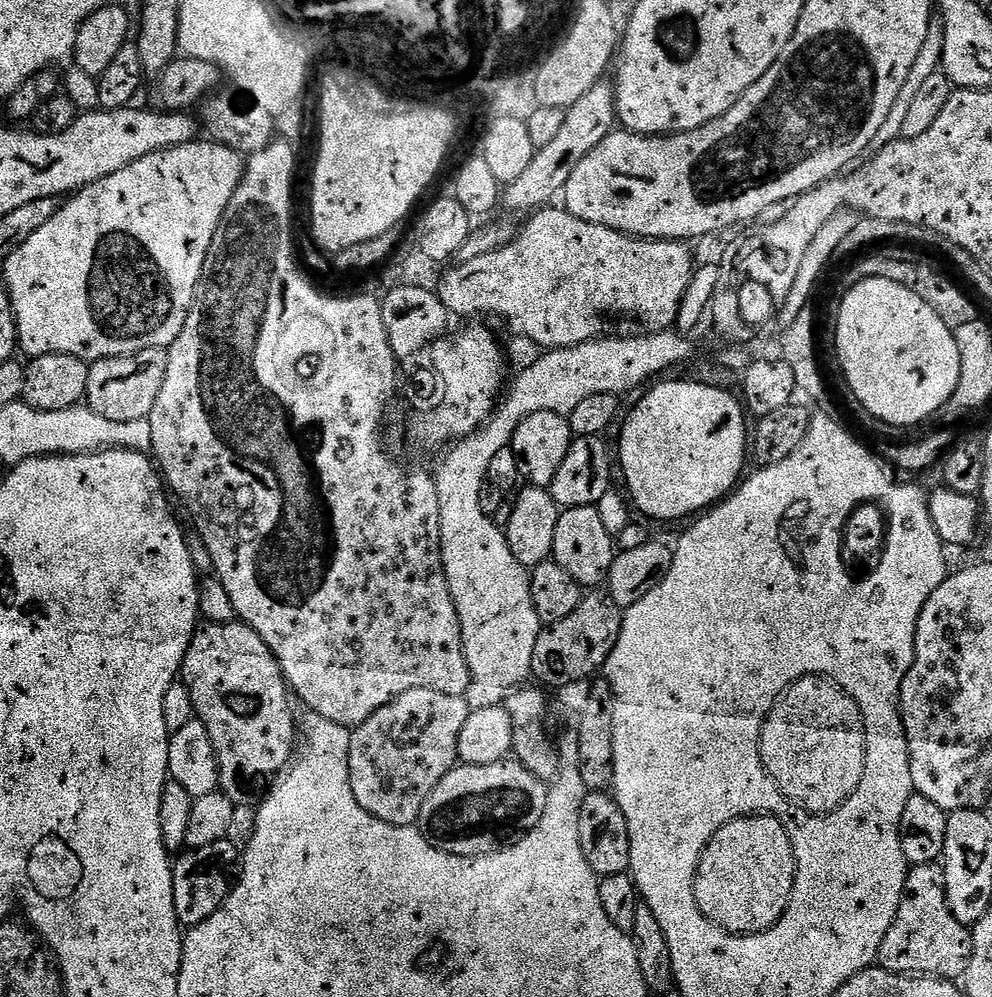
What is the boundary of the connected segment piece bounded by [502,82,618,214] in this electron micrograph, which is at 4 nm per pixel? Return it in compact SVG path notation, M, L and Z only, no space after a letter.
M601 82L590 86L574 106L566 109L566 122L560 127L558 135L548 145L535 149L530 166L515 180L507 185L502 192L503 207L514 212L531 213L545 206L551 205L552 200L561 195L570 178L574 174L574 166L602 142L617 127L616 119L616 89L611 83Z

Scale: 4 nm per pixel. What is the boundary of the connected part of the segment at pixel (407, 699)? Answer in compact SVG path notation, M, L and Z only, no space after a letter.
M429 688L406 690L366 722L351 729L350 786L358 806L382 822L413 827L426 798L458 764L458 734L466 726L470 705L464 696L442 694Z

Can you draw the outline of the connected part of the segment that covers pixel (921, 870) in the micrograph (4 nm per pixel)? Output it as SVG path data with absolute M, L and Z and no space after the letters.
M943 863L911 865L898 914L886 938L882 938L879 967L901 974L960 978L971 957L972 933L965 924L958 922L958 918L954 918L950 910Z

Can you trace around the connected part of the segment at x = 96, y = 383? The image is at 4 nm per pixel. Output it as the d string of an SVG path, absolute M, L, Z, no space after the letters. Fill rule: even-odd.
M163 348L138 350L129 356L115 356L91 361L84 394L87 407L114 422L134 422L145 419L152 412L166 378L168 353Z

